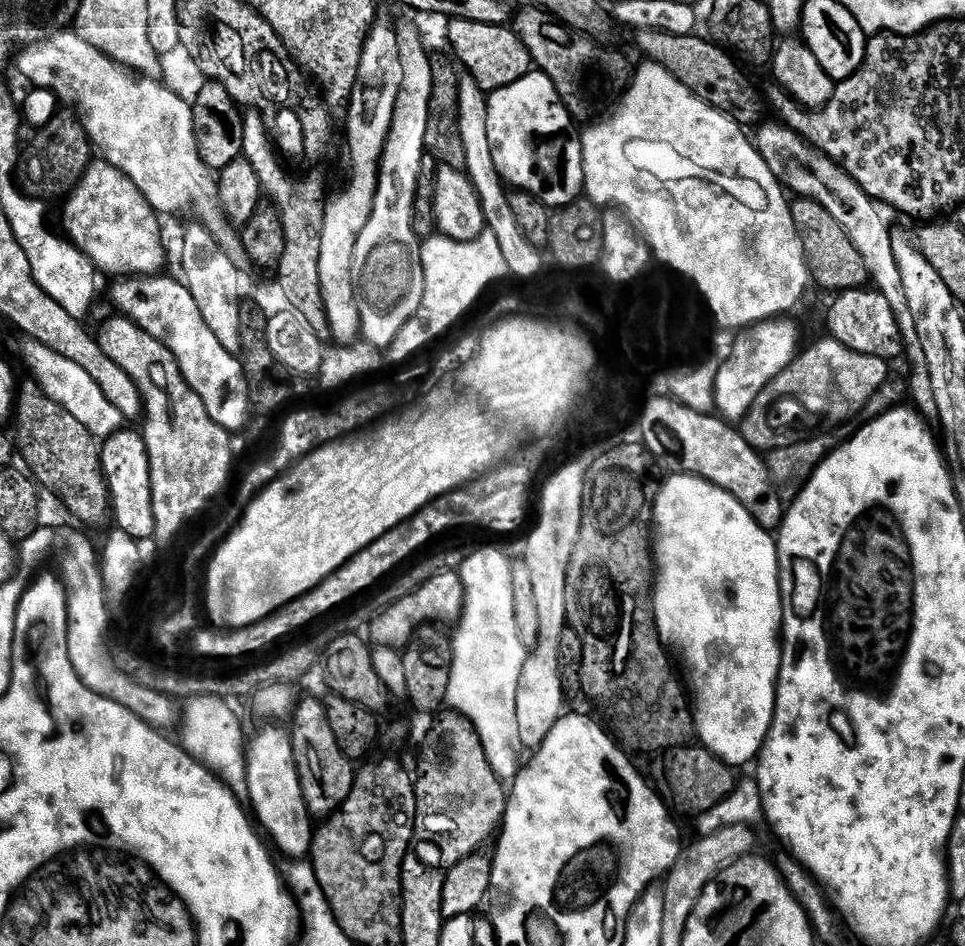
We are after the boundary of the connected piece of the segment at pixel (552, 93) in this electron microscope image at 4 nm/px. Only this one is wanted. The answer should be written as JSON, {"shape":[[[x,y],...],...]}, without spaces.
{"shape":[[[533,70],[505,88],[487,97],[488,140],[494,149],[495,163],[505,181],[512,180],[516,188],[533,192],[548,210],[565,208],[581,199],[584,190],[584,159],[578,147],[577,133],[572,133],[574,119],[560,100],[553,82],[545,72]]]}

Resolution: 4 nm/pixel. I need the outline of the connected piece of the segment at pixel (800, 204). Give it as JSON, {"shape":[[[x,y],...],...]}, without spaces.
{"shape":[[[796,198],[791,201],[790,207],[811,279],[815,283],[817,280],[824,288],[833,288],[836,294],[847,292],[849,288],[865,287],[870,280],[868,270],[842,226],[816,200]]]}

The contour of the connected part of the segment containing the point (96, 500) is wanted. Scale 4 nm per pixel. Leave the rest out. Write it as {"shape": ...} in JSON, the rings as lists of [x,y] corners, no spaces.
{"shape":[[[33,390],[29,396],[21,395],[15,401],[15,420],[14,444],[19,458],[21,456],[28,463],[27,471],[34,477],[35,483],[41,489],[49,488],[68,507],[73,521],[84,526],[100,524],[104,519],[107,521],[110,497],[104,470],[100,467],[100,448],[82,423],[39,390]]]}

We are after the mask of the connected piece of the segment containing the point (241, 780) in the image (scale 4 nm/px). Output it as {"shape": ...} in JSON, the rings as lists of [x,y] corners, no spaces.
{"shape":[[[192,696],[183,701],[181,747],[205,767],[221,778],[232,794],[238,798],[248,795],[245,765],[246,744],[242,742],[242,728],[233,710],[221,697]]]}

